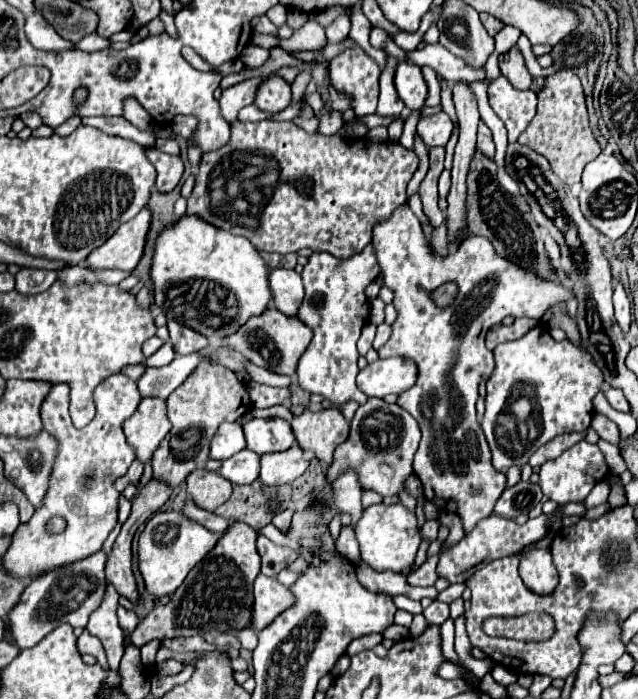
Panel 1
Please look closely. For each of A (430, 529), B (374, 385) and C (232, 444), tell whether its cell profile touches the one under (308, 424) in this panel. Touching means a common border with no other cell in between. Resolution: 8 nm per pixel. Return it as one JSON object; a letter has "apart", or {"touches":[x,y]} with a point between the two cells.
{"A":"apart","B":"apart","C":"apart"}

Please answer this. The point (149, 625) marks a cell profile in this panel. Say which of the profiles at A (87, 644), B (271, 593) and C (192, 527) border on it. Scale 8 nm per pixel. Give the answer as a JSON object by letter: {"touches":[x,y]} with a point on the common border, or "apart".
{"A":"apart","B":{"touches":[252,600]},"C":{"touches":[195,565]}}

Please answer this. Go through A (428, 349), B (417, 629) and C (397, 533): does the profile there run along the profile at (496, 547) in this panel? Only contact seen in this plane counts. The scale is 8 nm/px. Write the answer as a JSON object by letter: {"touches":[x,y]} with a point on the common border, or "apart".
{"A":{"touches":[478,522]},"B":"apart","C":"apart"}

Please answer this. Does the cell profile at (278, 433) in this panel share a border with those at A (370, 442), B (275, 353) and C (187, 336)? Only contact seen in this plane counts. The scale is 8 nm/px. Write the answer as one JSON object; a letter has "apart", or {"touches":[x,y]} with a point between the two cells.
{"A":"apart","B":"apart","C":"apart"}

